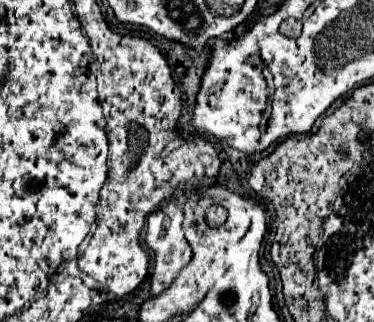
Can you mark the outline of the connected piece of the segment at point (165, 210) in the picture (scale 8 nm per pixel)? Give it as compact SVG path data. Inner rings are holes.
M170 200L160 210L152 212L150 218L148 218L146 244L154 250L154 272L150 276L150 282L152 282L150 292L152 296L157 296L166 290L174 282L178 272L192 258L193 253L192 248L190 248L190 242L184 238L182 220L184 220L184 212L182 212L182 202L178 202L178 200Z

